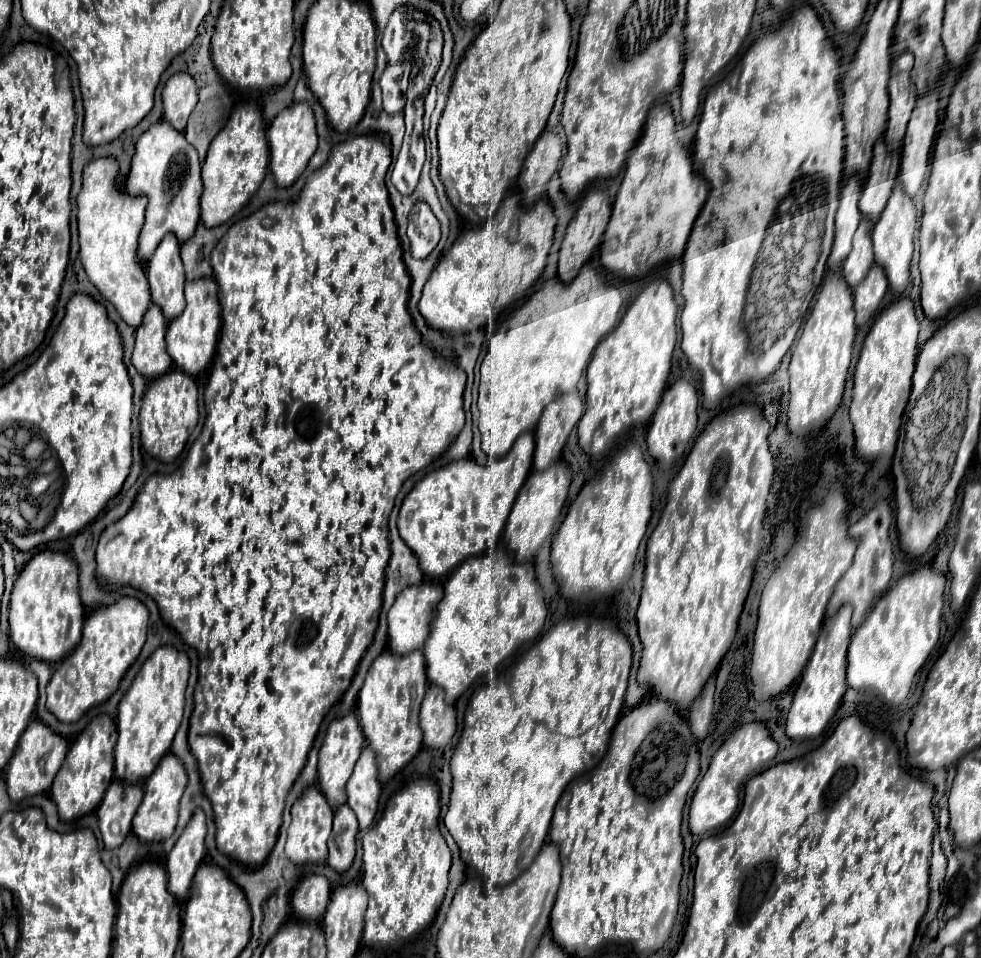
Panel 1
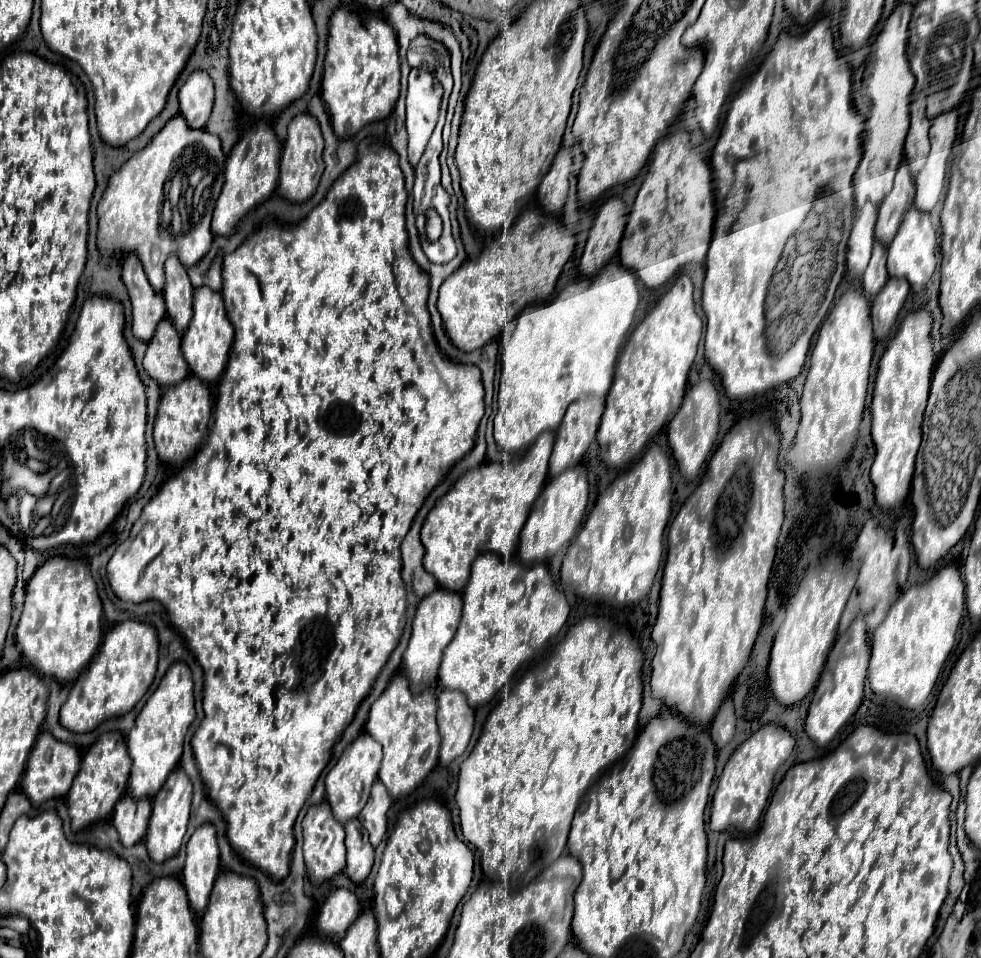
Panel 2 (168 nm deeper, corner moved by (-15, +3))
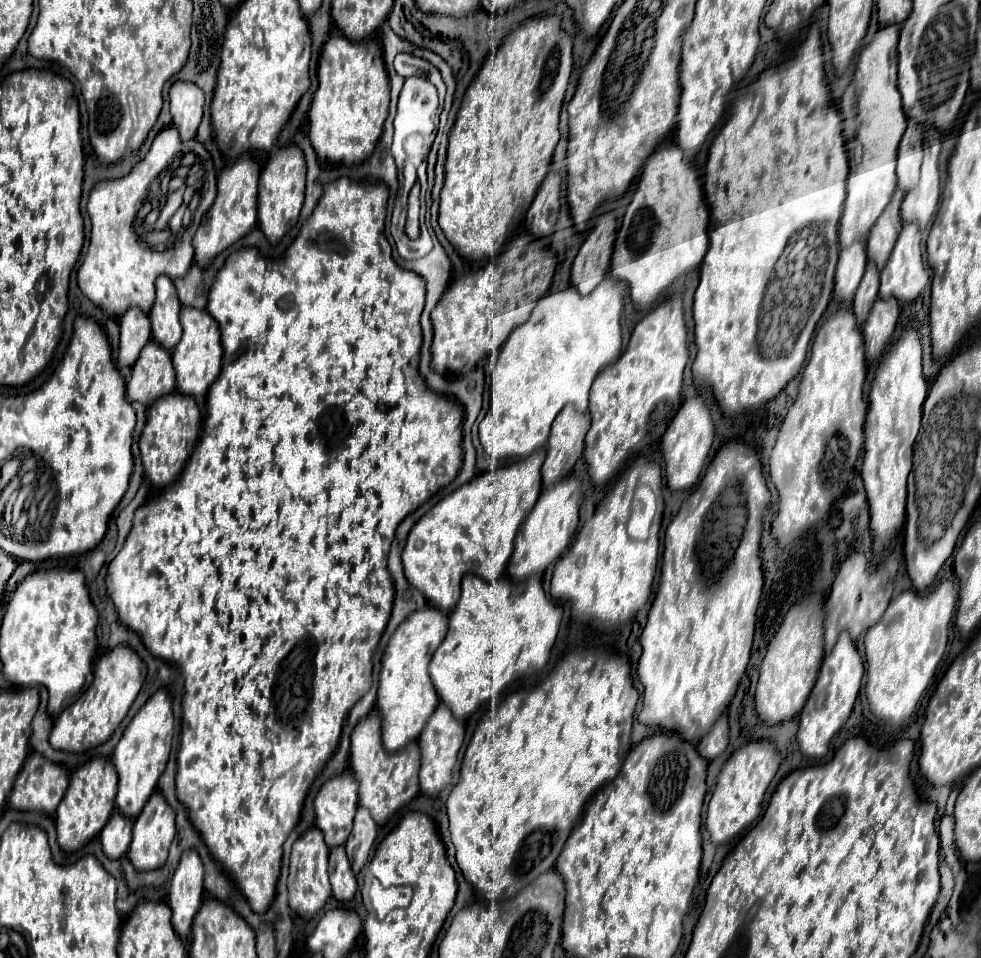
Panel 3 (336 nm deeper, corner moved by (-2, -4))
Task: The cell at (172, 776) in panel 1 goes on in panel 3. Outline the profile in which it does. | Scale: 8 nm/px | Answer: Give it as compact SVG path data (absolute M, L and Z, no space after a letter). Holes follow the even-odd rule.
M154 791L142 809L142 815L134 821L128 859L138 871L160 869L168 859L174 833L174 809L160 791Z

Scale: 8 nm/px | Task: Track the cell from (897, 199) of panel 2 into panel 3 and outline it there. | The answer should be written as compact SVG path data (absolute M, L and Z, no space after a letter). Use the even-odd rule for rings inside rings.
M896 187L886 211L878 217L878 221L874 223L866 247L868 247L868 259L874 261L878 265L878 269L882 269L892 253L892 247L896 243L896 237L900 233L902 227L902 219L900 219L900 205L904 199L904 191L900 187Z

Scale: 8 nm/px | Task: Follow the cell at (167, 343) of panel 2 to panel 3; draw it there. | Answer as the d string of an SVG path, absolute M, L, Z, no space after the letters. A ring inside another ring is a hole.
M148 341L132 367L128 383L128 401L140 401L144 405L154 399L172 393L176 387L175 370L170 363L170 353L156 341Z

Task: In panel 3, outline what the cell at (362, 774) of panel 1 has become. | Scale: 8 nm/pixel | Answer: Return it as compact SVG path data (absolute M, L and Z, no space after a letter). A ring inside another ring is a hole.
M360 805L356 815L354 815L352 833L350 833L348 841L346 841L346 853L348 853L350 861L352 861L354 873L358 873L362 869L362 865L366 863L376 835L378 835L378 825L370 817L370 811L366 811L366 807Z

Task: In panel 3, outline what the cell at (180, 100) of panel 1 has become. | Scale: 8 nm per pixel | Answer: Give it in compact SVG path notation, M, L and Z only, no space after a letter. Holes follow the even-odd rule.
M176 81L170 87L170 113L172 123L180 133L182 141L194 139L198 123L202 119L204 93L190 81Z

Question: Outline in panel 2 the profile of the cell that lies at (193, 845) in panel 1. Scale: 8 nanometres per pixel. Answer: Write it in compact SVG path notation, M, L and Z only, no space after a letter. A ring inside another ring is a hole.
M211 824L199 826L187 842L183 886L191 908L199 914L207 908L211 888L219 874L219 846Z

